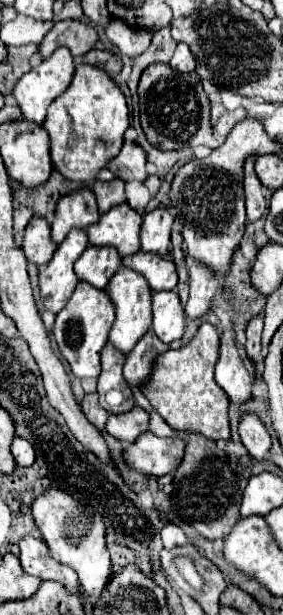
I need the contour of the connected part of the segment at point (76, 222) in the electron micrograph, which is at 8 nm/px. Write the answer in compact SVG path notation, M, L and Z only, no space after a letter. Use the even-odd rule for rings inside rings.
M91 188L75 190L57 202L55 220L51 224L51 238L55 244L61 244L69 234L69 230L87 228L97 220L99 220L99 212L93 190Z

